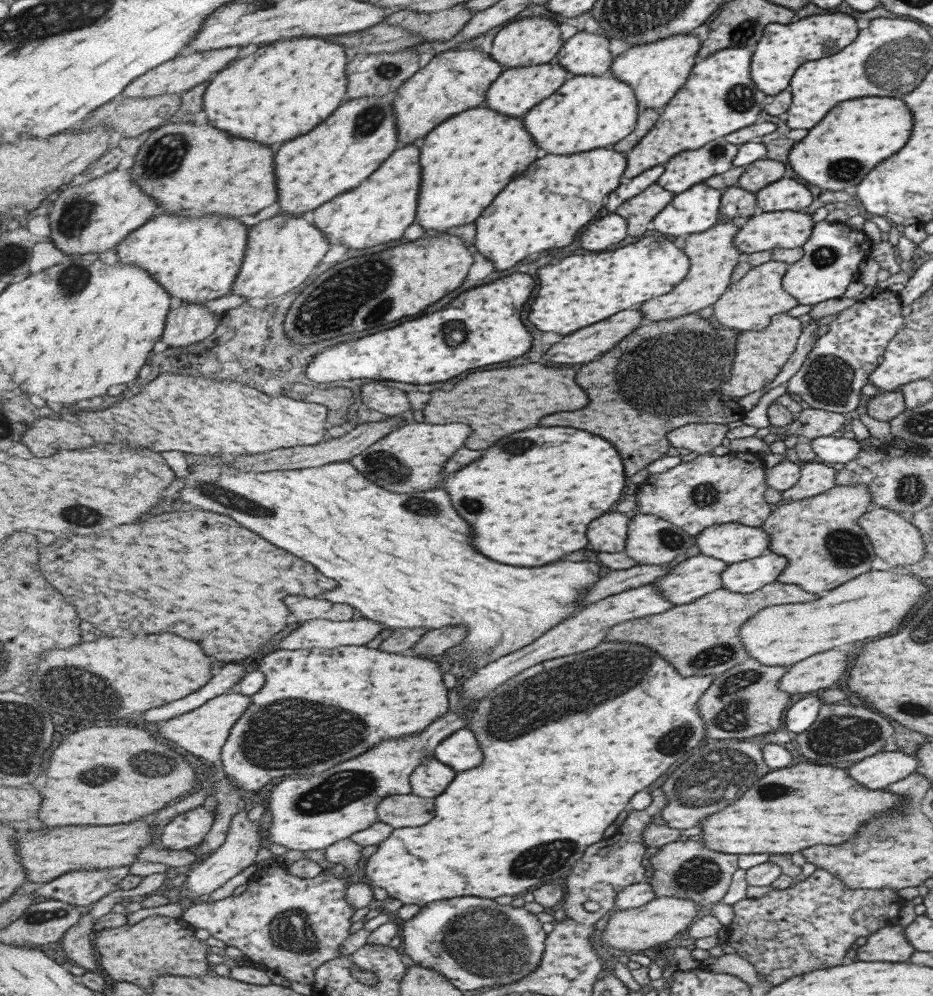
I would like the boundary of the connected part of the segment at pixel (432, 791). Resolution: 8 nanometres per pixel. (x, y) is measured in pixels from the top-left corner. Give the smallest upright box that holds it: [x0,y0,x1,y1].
[413,756,457,798]

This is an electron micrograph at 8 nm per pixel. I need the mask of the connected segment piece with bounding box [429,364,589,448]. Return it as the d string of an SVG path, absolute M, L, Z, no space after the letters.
M543 364L477 372L461 380L455 388L449 388L449 392L437 392L437 400L429 404L429 420L433 420L433 424L445 424L445 420L469 420L477 430L469 438L467 448L489 448L513 432L535 428L547 414L585 408L589 396L575 382L577 372L579 368L553 368Z

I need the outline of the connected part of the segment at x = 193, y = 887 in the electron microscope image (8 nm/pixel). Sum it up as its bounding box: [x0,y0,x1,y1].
[180,810,264,896]

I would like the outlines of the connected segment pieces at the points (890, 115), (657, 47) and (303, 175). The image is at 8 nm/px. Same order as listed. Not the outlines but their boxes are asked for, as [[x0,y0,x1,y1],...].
[[788,96,911,190],[610,33,702,110],[277,93,401,215]]

